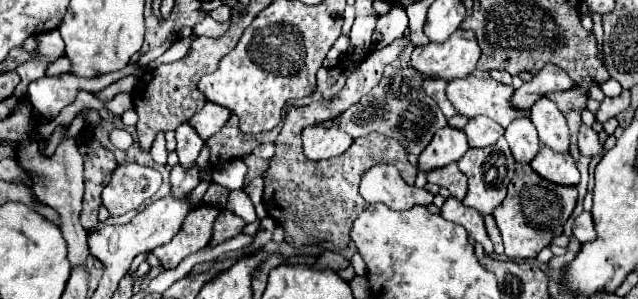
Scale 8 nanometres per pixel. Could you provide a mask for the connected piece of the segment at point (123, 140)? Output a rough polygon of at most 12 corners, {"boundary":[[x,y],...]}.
{"boundary":[[111,130],[113,146],[127,150],[133,144],[125,130]]}

